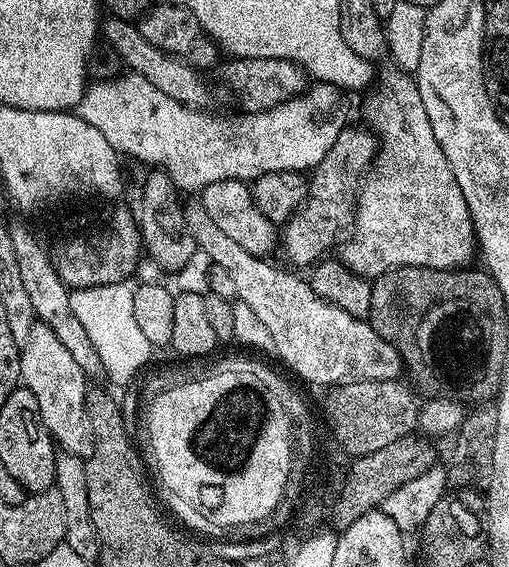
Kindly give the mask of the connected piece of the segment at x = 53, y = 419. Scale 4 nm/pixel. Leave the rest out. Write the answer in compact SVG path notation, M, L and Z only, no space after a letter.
M34 323L31 335L20 346L21 380L20 384L35 395L35 403L39 403L39 415L45 429L53 436L54 442L64 452L88 455L93 452L93 439L89 436L89 420L85 406L87 378L75 363L71 351L59 343L55 331L51 327Z

